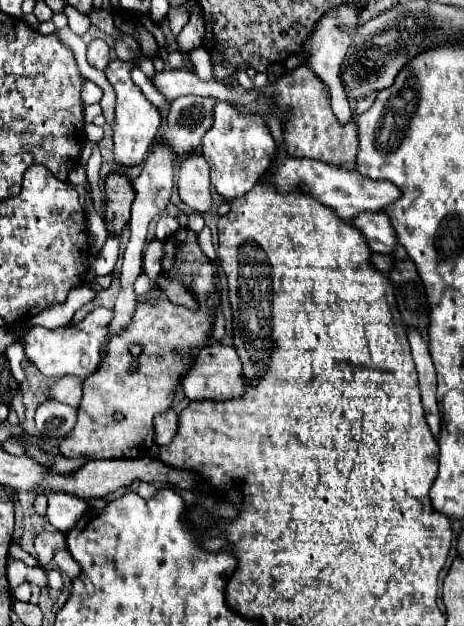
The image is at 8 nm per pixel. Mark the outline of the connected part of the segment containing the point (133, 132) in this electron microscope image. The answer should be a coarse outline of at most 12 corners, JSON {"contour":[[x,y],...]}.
{"contour":[[137,63],[105,69],[117,93],[115,163],[141,165],[159,109],[131,79]]}

